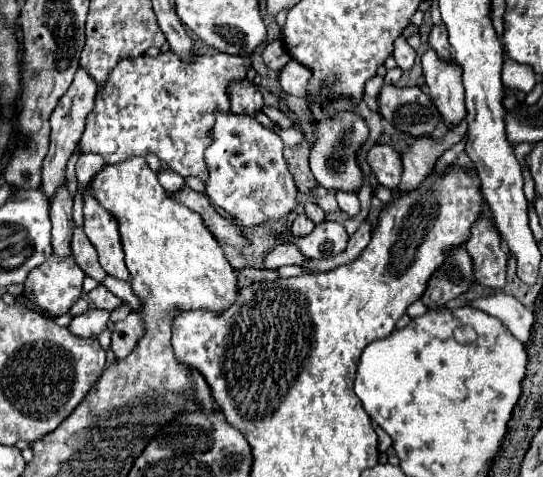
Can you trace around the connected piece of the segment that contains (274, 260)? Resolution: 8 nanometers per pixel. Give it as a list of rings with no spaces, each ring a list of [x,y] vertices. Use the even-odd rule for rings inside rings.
[[[282,245],[266,255],[262,269],[276,269],[282,265],[300,265],[304,261],[306,259],[298,257],[298,249],[294,249],[294,245]]]

